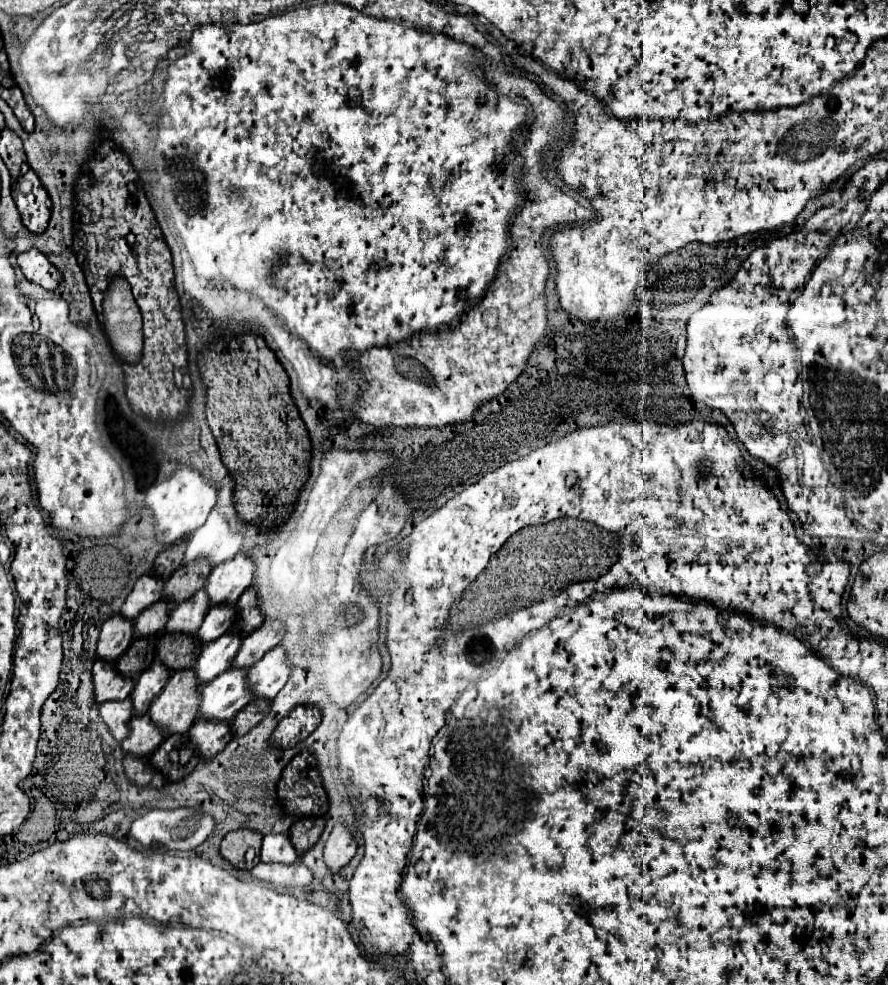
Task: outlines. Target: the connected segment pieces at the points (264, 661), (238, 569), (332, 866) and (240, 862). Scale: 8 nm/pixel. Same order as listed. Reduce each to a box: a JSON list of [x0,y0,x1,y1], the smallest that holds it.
[[250,645,292,699],[206,553,256,605],[324,825,358,871],[222,829,262,869]]

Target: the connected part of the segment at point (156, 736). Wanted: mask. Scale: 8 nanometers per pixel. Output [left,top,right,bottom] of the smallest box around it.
[122,715,166,757]

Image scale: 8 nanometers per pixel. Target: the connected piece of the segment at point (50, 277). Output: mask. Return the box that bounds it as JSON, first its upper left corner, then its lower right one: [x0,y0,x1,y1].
[18,249,64,289]

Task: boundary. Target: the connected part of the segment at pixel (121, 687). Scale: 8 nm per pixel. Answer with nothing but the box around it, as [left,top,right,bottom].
[94,659,136,703]

